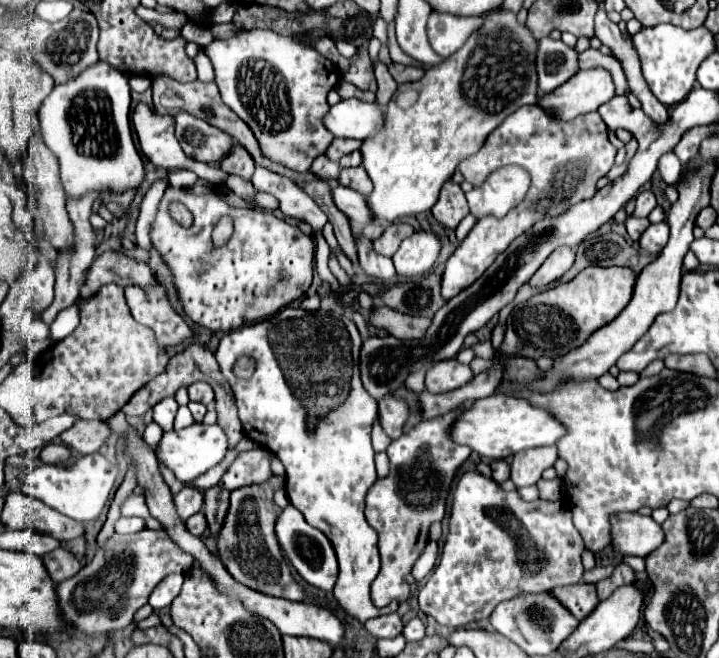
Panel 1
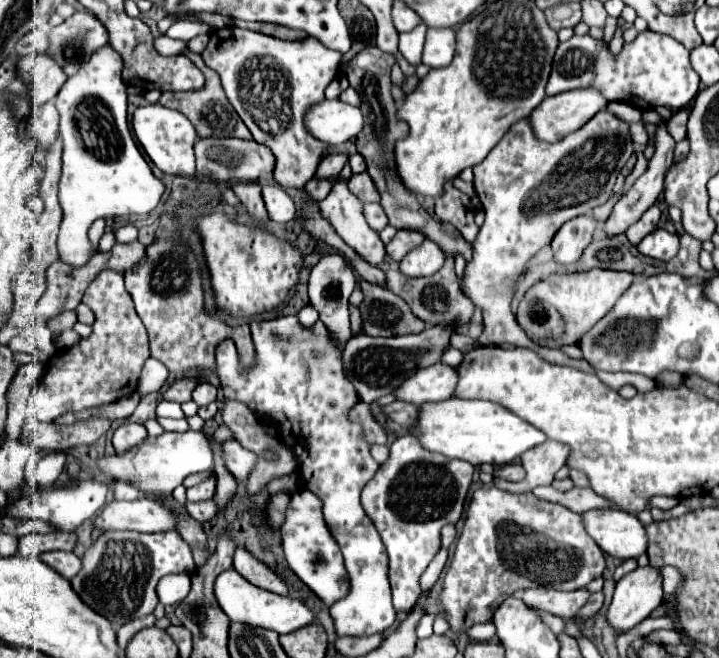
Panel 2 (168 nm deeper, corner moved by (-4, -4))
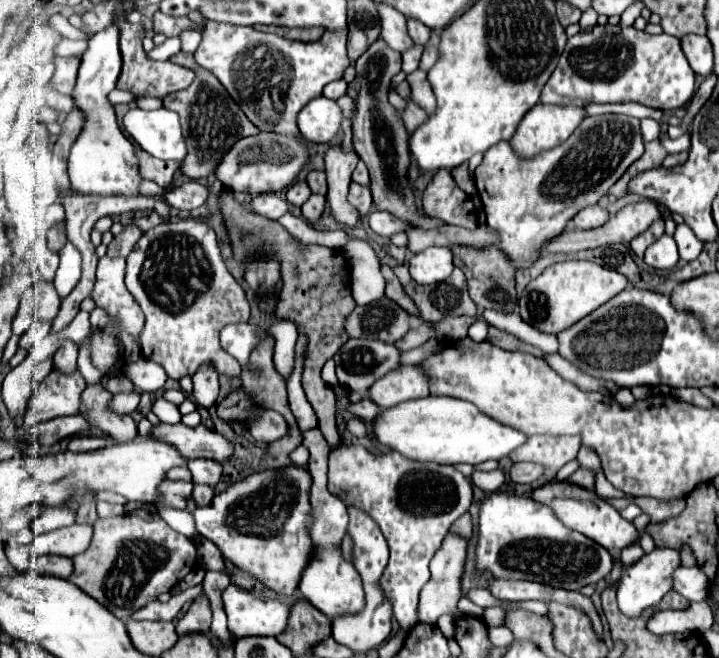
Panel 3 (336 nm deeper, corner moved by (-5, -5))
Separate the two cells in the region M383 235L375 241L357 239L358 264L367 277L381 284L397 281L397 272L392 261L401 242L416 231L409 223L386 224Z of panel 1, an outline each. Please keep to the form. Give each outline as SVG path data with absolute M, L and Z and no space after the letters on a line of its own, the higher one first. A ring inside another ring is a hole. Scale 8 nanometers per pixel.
M409 223L386 224L383 235L372 241L372 247L378 255L393 258L401 242L416 231Z
M357 239L356 249L358 264L367 277L372 277L381 284L397 281L397 272L392 258L378 255L372 247L371 240Z

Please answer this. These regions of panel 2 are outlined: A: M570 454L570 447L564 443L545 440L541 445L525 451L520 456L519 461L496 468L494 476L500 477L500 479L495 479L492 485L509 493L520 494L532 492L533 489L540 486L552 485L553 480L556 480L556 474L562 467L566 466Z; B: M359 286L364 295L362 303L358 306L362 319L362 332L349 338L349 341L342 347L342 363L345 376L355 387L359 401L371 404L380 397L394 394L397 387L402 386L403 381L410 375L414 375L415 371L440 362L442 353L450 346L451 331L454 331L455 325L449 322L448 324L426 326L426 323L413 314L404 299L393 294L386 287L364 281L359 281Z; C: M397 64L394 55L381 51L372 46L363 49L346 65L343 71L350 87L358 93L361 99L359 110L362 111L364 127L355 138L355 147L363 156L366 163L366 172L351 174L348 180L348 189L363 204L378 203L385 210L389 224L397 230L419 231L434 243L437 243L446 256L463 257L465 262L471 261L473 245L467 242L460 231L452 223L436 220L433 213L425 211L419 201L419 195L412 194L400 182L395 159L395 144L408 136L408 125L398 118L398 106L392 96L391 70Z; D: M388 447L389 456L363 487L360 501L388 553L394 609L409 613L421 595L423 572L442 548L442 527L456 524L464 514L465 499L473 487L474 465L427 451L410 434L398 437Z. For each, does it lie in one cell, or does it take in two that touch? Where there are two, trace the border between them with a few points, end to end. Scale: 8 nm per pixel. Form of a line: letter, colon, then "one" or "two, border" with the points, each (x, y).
A: two, border (519, 461), (525, 472), (525, 475), (520, 480), (511, 481), (500, 478)
B: two, border (426, 328), (415, 333), (388, 337), (362, 333)
C: two, border (366, 172), (374, 184), (380, 201)
D: one

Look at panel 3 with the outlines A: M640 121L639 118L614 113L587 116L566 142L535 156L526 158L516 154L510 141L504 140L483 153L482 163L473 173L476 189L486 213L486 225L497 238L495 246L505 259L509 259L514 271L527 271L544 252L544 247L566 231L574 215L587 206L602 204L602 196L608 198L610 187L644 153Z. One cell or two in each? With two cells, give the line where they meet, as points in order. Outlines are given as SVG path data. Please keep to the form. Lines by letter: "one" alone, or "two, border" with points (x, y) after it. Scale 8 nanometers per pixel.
A: one

